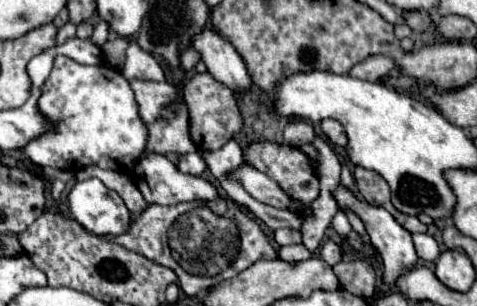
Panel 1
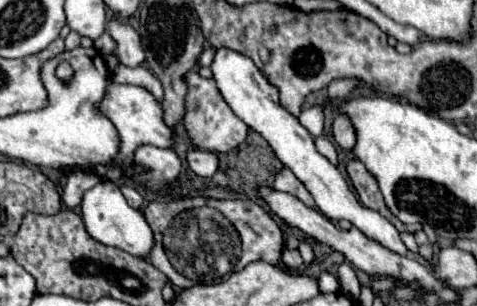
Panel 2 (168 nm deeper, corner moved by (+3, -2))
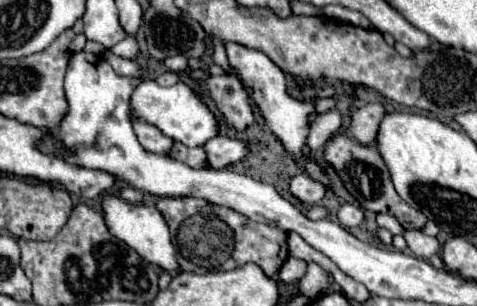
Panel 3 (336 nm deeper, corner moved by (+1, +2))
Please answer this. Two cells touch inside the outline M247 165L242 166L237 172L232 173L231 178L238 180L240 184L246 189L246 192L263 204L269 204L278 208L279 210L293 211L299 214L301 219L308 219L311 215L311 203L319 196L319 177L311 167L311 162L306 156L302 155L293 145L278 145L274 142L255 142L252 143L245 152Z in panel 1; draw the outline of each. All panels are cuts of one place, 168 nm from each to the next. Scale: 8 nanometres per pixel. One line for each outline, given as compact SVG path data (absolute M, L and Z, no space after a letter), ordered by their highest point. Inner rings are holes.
M274 142L252 143L245 152L248 164L274 179L290 197L304 204L311 204L319 196L319 177L311 162L293 145L278 145Z
M247 164L232 173L231 178L238 180L246 189L246 192L263 204L269 204L279 210L293 211L299 214L301 219L308 219L311 215L311 204L304 204L290 197L281 186L268 175L260 172L253 165Z

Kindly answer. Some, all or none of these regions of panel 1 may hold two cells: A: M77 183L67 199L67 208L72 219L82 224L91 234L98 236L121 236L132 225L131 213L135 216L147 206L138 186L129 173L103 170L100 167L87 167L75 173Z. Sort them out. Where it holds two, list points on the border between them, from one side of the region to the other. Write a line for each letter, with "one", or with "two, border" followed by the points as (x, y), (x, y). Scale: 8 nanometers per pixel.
A: two, border (77, 181), (96, 177), (106, 186), (113, 189), (131, 212)

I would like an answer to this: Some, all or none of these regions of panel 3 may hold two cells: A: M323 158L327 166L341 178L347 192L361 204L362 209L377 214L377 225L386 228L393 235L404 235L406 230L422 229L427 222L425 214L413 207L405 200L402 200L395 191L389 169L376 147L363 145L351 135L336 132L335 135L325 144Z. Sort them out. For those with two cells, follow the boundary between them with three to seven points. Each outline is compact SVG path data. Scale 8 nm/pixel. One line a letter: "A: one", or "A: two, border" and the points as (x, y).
A: two, border (376, 213), (390, 214), (405, 230)

